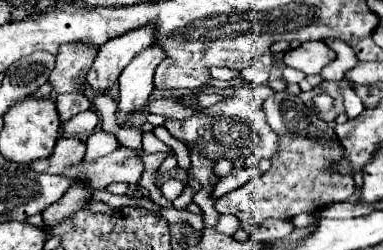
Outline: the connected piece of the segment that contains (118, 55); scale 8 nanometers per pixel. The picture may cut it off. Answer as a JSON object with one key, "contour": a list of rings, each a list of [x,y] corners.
{"contour":[[[141,26],[131,32],[121,34],[117,38],[107,40],[101,46],[101,50],[99,50],[89,74],[87,74],[87,84],[97,92],[107,92],[117,82],[123,68],[143,48],[151,46],[153,42],[155,42],[155,28],[153,26]]]}

